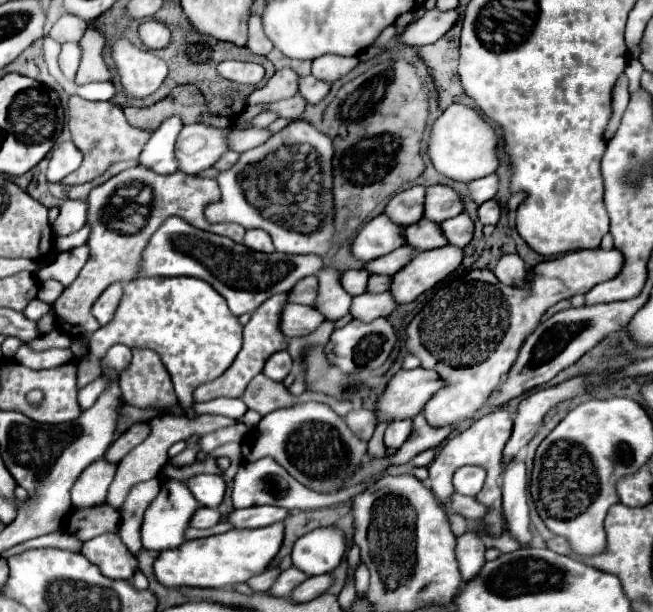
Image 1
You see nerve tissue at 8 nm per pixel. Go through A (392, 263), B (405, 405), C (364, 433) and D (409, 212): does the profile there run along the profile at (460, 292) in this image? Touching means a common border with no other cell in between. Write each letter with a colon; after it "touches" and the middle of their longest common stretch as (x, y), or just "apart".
A: apart
B: touches (436, 390)
C: apart
D: apart

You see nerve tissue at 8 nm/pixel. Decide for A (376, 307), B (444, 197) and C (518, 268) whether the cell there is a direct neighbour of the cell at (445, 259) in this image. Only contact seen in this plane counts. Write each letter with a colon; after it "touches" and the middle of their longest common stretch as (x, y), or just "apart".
A: touches (393, 298)
B: apart
C: apart

